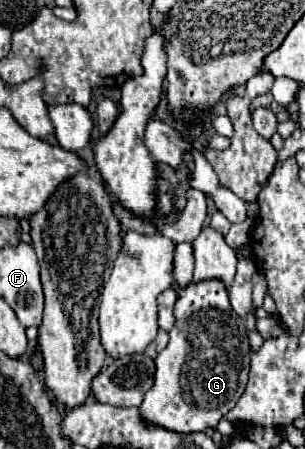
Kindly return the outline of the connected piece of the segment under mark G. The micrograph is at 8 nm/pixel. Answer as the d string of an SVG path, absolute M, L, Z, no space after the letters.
M221 279L185 285L175 303L175 325L169 331L169 343L155 359L155 385L145 393L143 419L179 433L215 429L219 419L243 395L249 375L249 353L245 319L231 309L227 285Z

